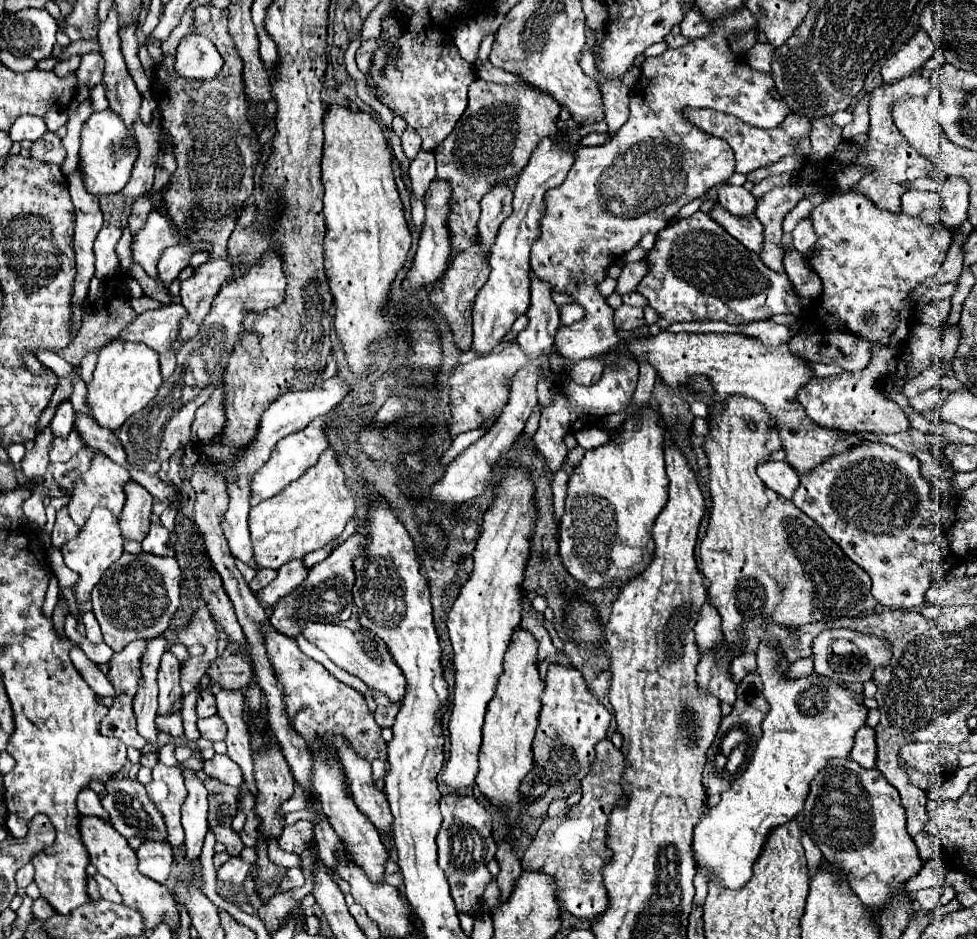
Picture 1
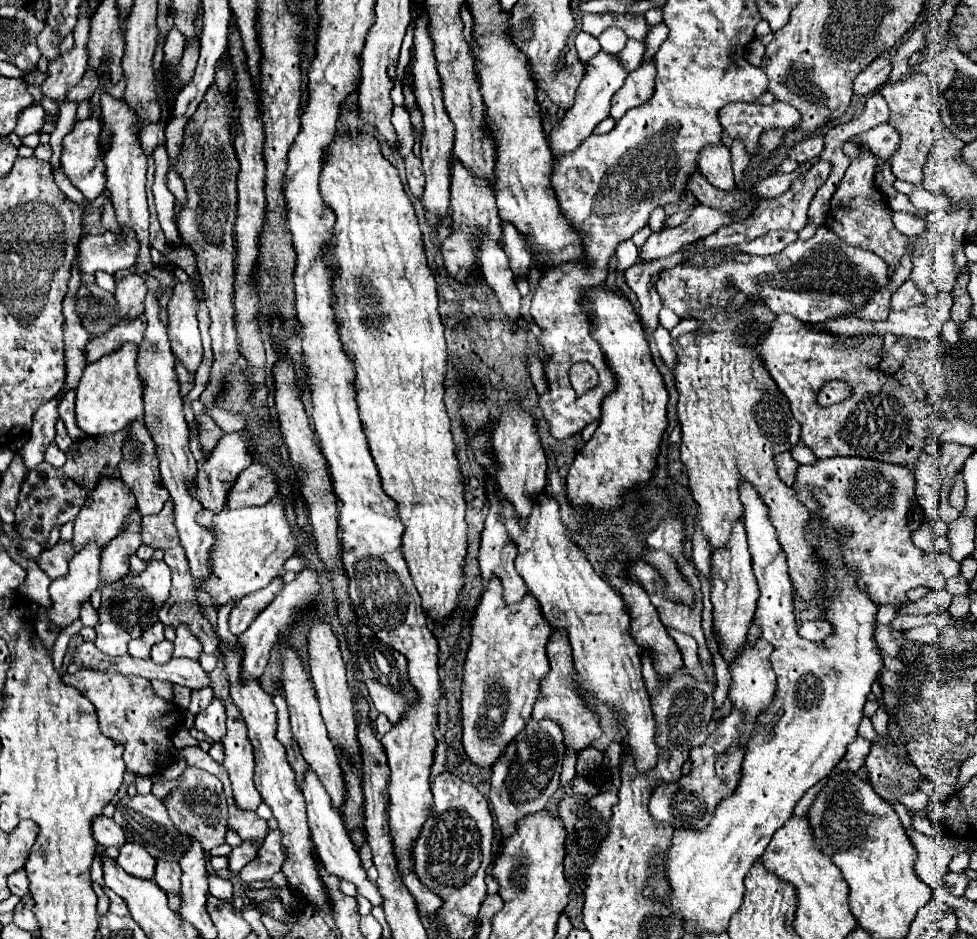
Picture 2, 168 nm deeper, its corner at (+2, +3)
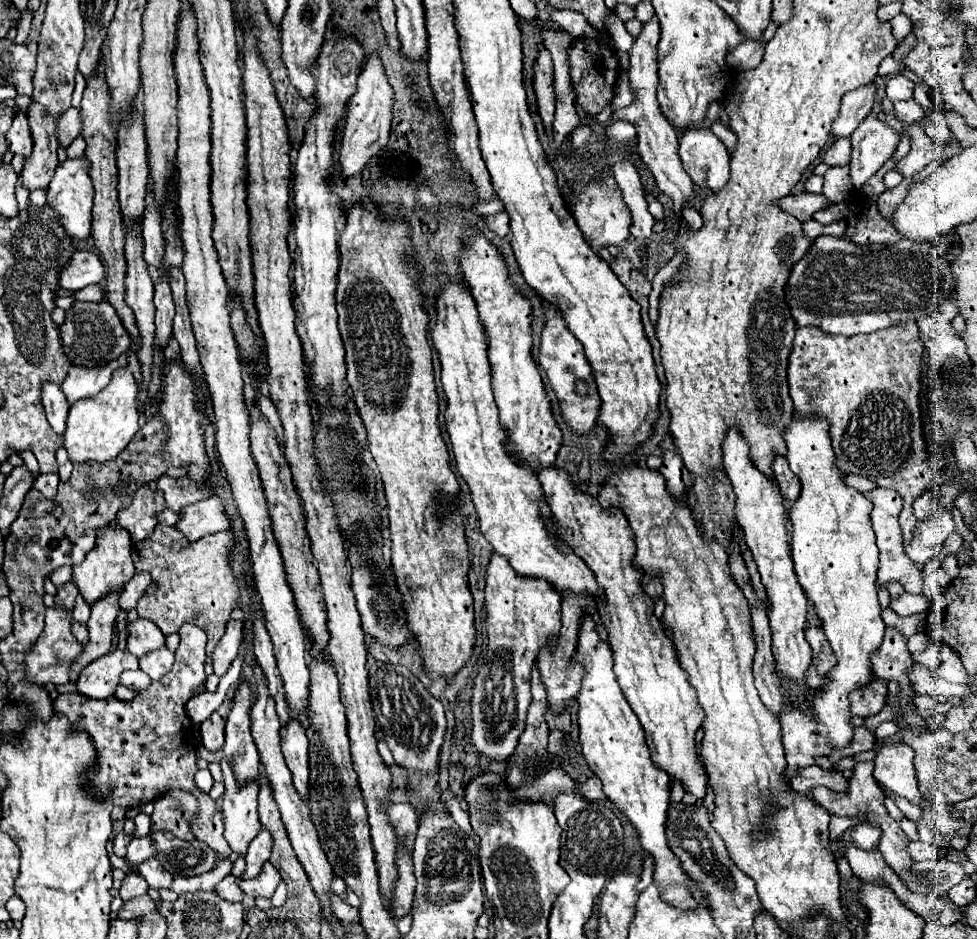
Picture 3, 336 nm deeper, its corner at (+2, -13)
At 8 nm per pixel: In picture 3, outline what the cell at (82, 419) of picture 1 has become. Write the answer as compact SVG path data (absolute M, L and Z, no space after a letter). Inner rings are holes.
M51 382L41 384L41 404L47 414L49 424L57 430L57 434L65 432L65 420L69 412L69 402L65 396L61 396L61 388Z

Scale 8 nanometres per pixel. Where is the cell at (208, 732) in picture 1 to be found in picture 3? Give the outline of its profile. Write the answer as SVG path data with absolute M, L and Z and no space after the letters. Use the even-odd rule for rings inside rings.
M215 712L201 724L201 736L207 750L217 752L223 744L223 732L225 732L225 720Z

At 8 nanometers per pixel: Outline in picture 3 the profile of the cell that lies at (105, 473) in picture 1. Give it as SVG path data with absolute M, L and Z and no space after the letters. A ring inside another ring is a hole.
M113 522L111 526L105 526L99 530L97 548L93 548L93 552L89 552L89 556L77 568L73 568L73 582L79 588L79 592L83 594L85 602L89 606L93 606L97 600L101 600L109 594L123 592L125 584L133 578L133 574L135 574L135 568L131 562L129 536L125 536L125 532L117 532L117 526Z

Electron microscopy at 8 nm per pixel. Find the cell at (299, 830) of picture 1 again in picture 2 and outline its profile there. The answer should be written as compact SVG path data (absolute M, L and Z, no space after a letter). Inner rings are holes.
M281 830L269 832L257 858L239 872L241 880L245 880L247 884L255 882L255 880L271 880L273 874L281 872L281 866L285 862L285 848L281 846L283 844L281 838L283 838Z

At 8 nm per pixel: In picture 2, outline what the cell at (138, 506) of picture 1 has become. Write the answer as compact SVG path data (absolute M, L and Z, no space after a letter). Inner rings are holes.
M133 512L129 516L129 522L123 526L121 530L121 536L113 538L105 548L103 548L103 554L101 554L101 584L99 584L99 590L103 588L103 584L109 584L109 582L115 582L115 580L121 580L127 572L129 572L129 556L135 554L135 550L141 546L141 516L139 512Z

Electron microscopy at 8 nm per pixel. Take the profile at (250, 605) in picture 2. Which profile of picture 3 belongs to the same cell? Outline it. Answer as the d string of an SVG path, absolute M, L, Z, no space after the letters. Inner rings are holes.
M229 620L225 626L225 636L219 640L219 644L213 650L213 672L215 676L227 674L231 662L237 658L237 650L243 636L243 622L241 620Z

